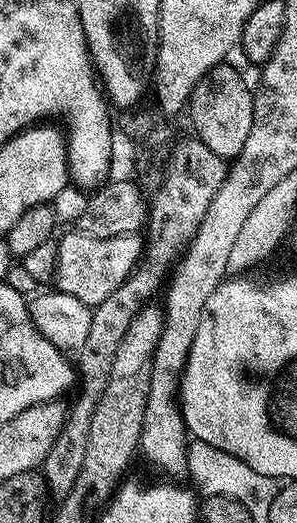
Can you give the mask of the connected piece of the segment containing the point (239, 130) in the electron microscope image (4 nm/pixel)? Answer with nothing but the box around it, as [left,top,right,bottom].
[187,62,253,161]

